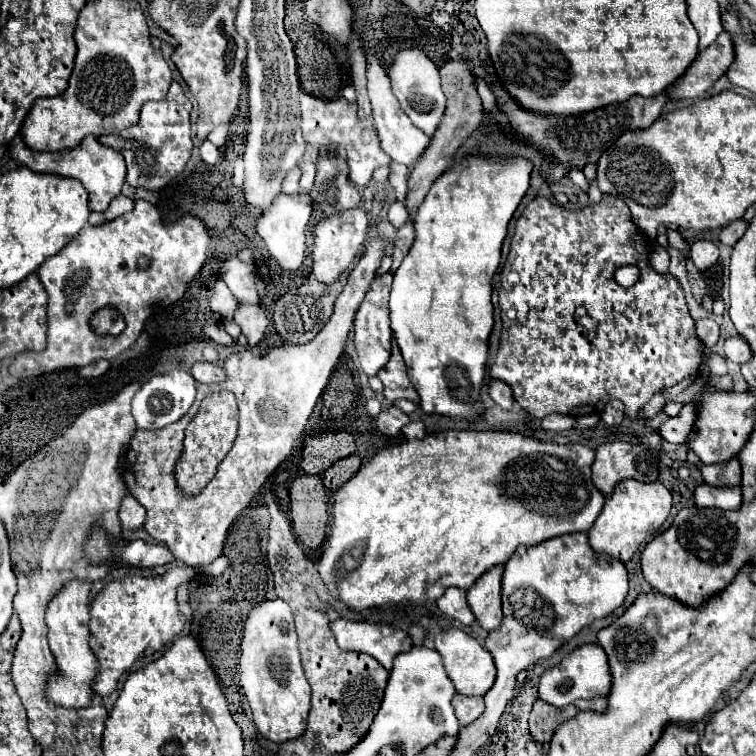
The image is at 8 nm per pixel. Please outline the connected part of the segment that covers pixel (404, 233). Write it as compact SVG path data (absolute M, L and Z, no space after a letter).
M409 213L407 223L397 229L397 235L393 239L393 265L391 265L391 273L397 271L397 267L401 265L403 257L409 253L409 249L413 245L413 237L415 237L415 231L413 231L413 213Z

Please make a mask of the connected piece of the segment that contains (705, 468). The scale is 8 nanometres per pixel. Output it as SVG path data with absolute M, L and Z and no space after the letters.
M737 457L725 461L725 463L715 463L715 465L701 465L701 473L705 483L709 485L719 485L719 487L735 487L741 481L741 463Z

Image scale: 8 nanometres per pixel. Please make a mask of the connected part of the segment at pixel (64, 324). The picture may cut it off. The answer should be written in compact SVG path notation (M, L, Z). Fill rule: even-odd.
M135 201L135 209L131 213L125 213L125 217L117 217L115 221L97 225L97 227L83 227L79 237L75 237L65 249L61 249L55 257L47 259L37 275L47 291L47 343L43 351L23 351L15 357L9 367L9 373L17 379L37 377L45 373L61 371L61 369L75 369L99 361L99 359L112 360L117 355L128 349L137 337L141 335L141 325L155 313L155 309L163 309L177 299L183 297L187 283L195 277L203 267L203 261L207 257L209 247L209 235L205 225L191 217L181 217L181 227L165 227L165 223L159 217L159 211L147 203L147 201ZM141 255L151 257L149 269L139 269L137 259ZM103 307L115 307L125 317L125 331L117 337L113 335L97 335L90 325L90 319L95 311Z

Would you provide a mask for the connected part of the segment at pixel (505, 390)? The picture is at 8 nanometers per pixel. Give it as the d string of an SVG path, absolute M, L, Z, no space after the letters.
M491 379L491 383L489 383L489 395L491 395L491 399L499 407L511 409L511 405L513 405L513 393L511 393L511 387L507 383L503 383L499 379Z

